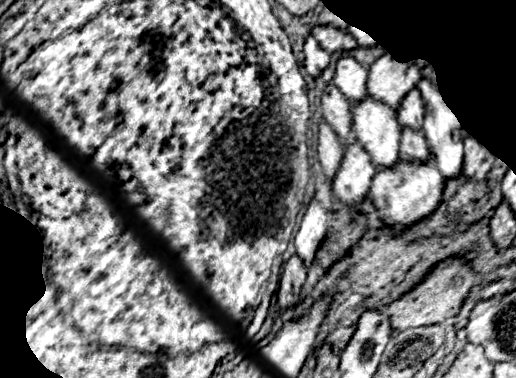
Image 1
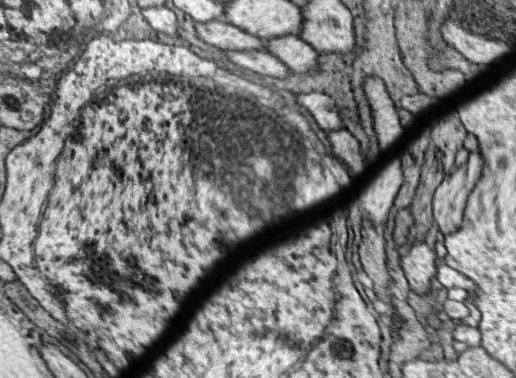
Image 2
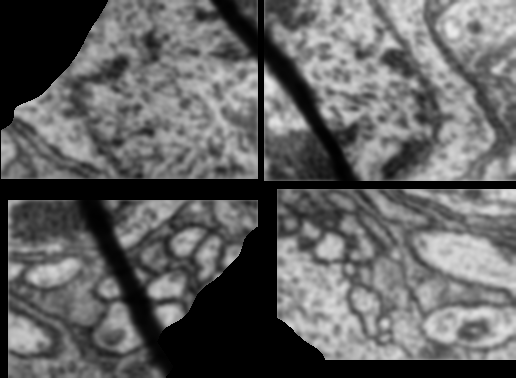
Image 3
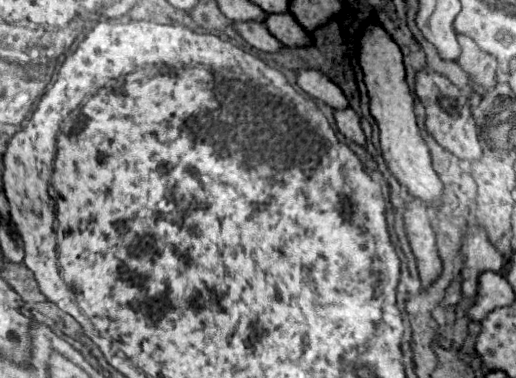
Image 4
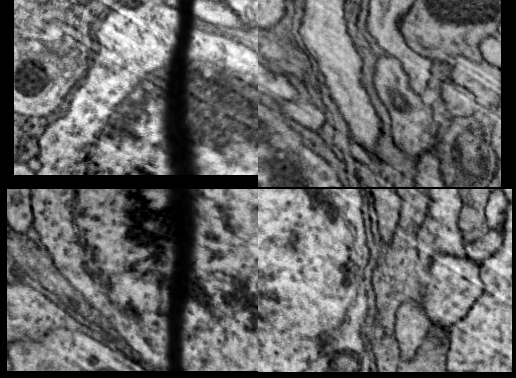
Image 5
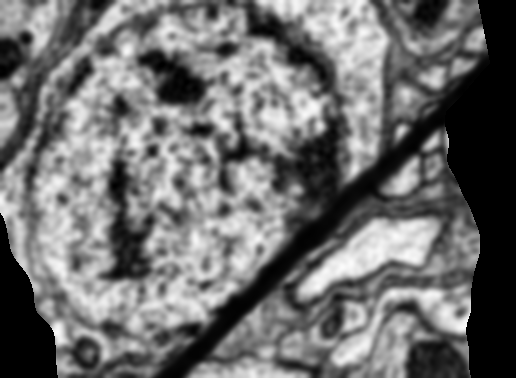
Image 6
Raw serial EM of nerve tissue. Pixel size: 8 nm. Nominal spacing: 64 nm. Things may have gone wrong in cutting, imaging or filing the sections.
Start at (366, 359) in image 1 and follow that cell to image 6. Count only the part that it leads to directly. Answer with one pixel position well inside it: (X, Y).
(306, 347)

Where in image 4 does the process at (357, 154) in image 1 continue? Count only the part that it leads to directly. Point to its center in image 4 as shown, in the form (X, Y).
(290, 33)

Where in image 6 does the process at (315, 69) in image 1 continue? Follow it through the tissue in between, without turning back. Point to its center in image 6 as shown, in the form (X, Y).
(433, 79)

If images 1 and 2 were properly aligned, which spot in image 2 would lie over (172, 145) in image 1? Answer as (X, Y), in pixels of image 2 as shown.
(172, 186)

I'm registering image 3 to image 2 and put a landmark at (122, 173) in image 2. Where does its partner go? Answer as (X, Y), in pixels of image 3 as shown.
(336, 76)

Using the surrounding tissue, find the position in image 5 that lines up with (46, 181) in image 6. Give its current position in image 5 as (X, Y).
(190, 364)

